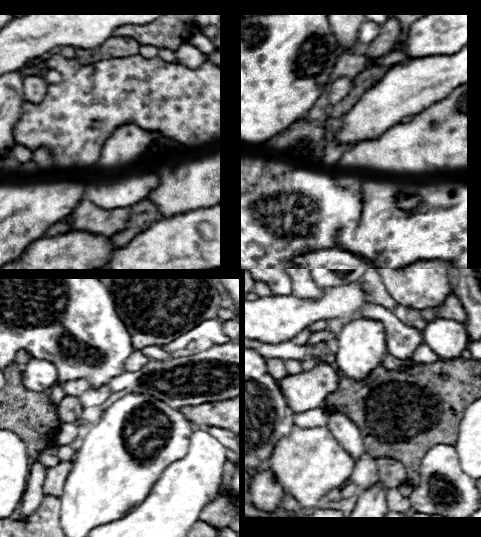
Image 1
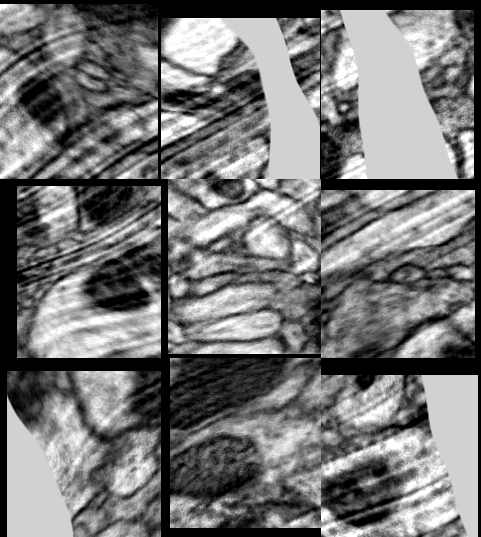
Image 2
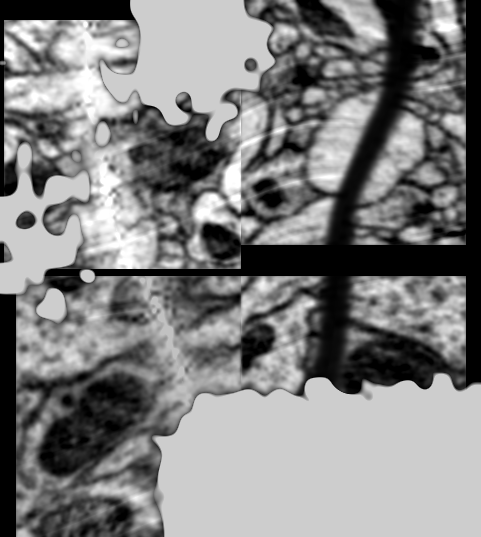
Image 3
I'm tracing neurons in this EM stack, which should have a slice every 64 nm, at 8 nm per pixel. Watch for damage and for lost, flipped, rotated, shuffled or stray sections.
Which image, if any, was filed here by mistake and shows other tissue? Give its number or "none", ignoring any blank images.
none

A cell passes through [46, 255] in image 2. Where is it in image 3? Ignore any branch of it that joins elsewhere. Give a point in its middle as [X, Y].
[329, 52]

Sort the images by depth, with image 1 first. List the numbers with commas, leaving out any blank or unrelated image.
1, 3, 2

